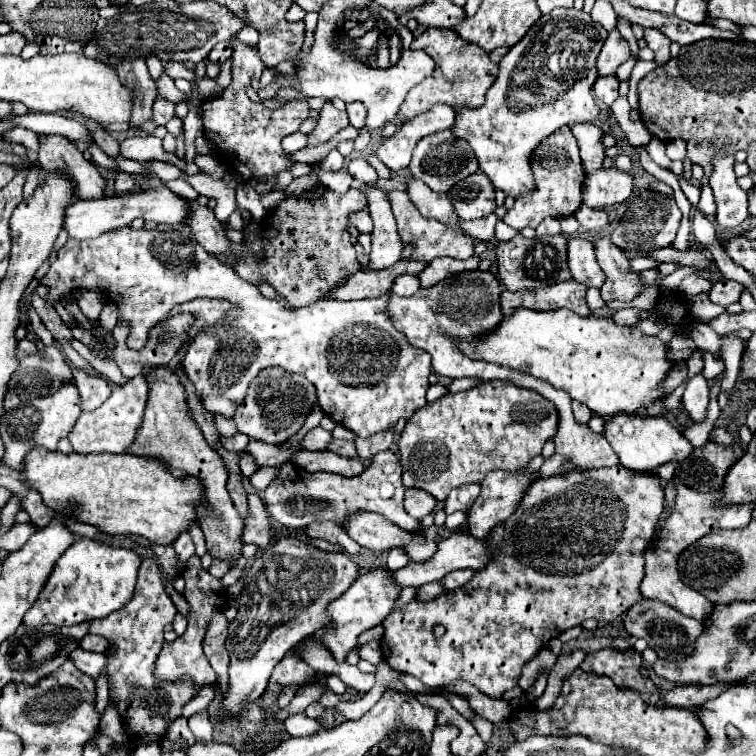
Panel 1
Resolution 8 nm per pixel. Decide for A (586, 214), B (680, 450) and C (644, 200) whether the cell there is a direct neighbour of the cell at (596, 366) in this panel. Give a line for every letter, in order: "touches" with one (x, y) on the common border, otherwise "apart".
A: apart
B: touches (622, 413)
C: apart

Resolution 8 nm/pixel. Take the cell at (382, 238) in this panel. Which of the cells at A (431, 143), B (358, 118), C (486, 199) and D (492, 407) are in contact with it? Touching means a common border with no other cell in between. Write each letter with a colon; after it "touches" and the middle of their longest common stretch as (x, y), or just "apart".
A: apart
B: apart
C: apart
D: apart

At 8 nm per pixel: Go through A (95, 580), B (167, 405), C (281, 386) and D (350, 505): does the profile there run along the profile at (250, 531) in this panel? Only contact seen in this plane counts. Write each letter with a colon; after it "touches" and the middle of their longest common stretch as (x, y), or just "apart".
A: apart
B: touches (242, 533)
C: apart
D: touches (267, 508)

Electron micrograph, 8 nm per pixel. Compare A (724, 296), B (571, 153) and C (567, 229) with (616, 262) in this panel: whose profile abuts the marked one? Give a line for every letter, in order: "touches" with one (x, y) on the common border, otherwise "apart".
A: apart
B: apart
C: apart

